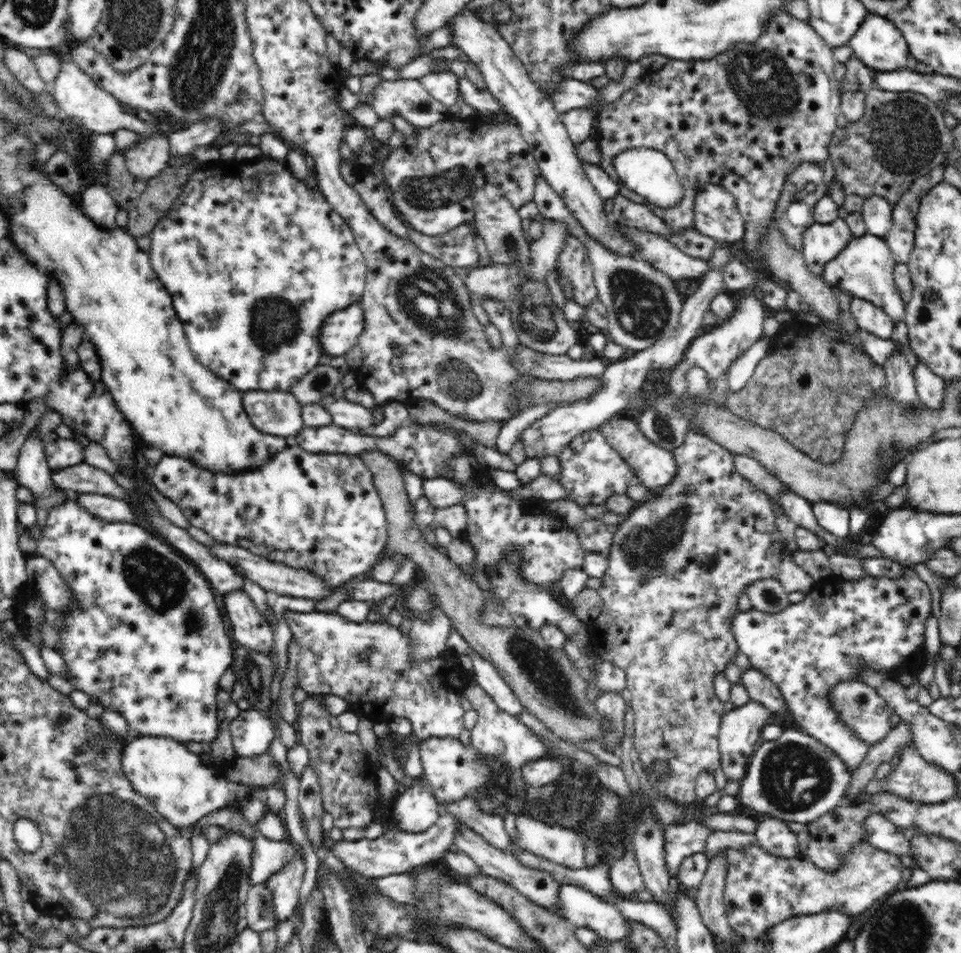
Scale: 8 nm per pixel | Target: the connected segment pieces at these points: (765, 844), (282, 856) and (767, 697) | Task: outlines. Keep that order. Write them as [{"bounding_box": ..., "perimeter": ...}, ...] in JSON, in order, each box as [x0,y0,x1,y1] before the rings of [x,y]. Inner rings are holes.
[{"bounding_box":[755,817,801,857],"perimeter":[[[766,817],[757,821],[755,844],[778,857],[799,857],[801,850],[797,835],[783,820]]]},{"bounding_box":[249,834,302,885],"perimeter":[[[262,834],[253,839],[249,881],[252,885],[262,885],[279,868],[286,866],[302,848],[291,840],[273,841]]]},{"bounding_box":[741,667,788,715],"perimeter":[[[753,667],[743,671],[741,684],[746,687],[749,697],[762,703],[762,706],[770,710],[770,714],[784,713],[785,715],[788,712],[779,688],[762,671]]]}]

